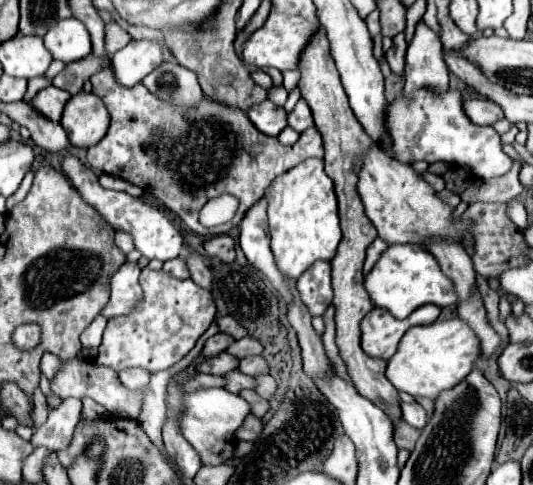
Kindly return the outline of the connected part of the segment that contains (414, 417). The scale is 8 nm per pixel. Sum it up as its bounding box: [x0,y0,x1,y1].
[402,403,428,429]

